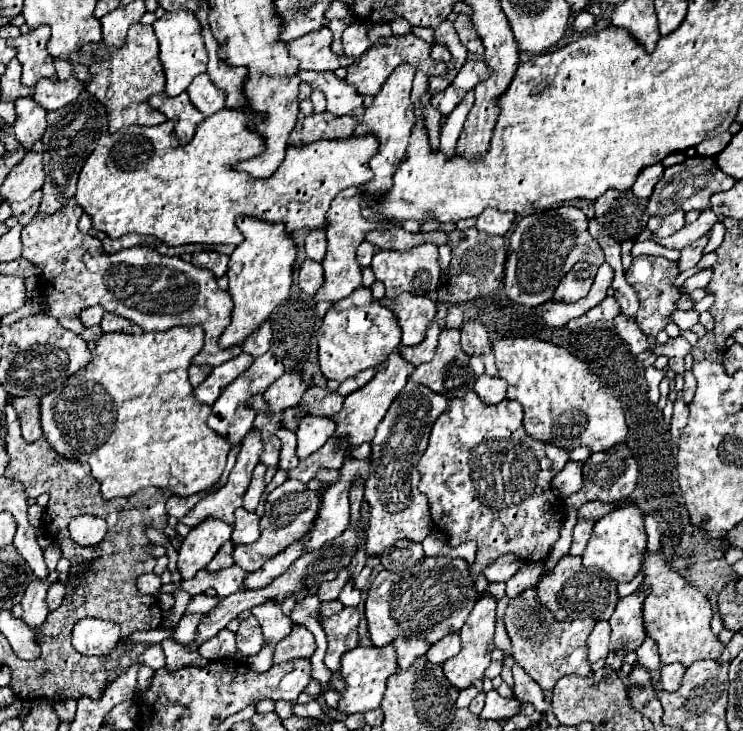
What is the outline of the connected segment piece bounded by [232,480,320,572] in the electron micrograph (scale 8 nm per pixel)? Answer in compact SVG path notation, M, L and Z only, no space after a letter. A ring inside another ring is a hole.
M286 480L278 488L274 488L264 504L264 516L260 518L260 538L252 544L238 544L234 546L234 562L246 572L258 570L268 558L282 552L286 546L290 546L294 540L300 540L312 526L316 514L318 514L320 496L306 488L306 484L298 480Z

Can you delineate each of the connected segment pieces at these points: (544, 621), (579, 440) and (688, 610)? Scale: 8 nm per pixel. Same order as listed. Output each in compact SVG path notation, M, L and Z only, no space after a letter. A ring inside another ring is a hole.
M534 588L524 590L516 598L510 600L508 610L504 617L504 624L508 630L512 646L512 656L516 664L528 672L540 688L550 690L554 684L568 674L576 676L588 676L590 674L590 662L586 656L586 638L590 636L594 628L594 618L586 620L572 620L572 622L556 622L552 614L535 600L536 591Z
M502 338L492 344L492 352L500 378L508 382L508 398L520 402L524 408L524 428L528 436L550 442L568 452L578 446L586 446L590 452L602 452L620 442L626 442L628 428L618 398L614 398L606 384L600 382L600 378L566 348L538 338Z
M664 546L658 552L646 552L642 560L644 582L636 590L636 594L646 592L646 600L642 606L642 618L648 638L652 638L660 650L660 660L664 664L680 662L682 666L690 666L696 660L716 660L720 658L724 644L710 628L712 604L708 596L704 596L698 588L694 588L676 568L670 566Z

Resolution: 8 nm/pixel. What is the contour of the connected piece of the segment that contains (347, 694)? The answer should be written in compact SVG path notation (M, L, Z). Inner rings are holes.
M356 646L348 654L344 654L340 666L340 678L344 682L344 690L340 692L338 710L344 714L356 714L356 712L370 712L380 708L380 700L386 688L386 678L396 670L398 670L396 652L392 646L384 646L384 648Z

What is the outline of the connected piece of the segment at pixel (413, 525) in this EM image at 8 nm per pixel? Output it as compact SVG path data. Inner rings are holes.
M408 382L378 424L372 440L372 470L364 484L364 498L372 510L366 542L368 556L380 556L400 538L422 542L432 532L428 500L418 490L420 474L416 470L416 462L428 444L428 430L432 428L432 422L444 408L448 408L448 404L442 394Z

